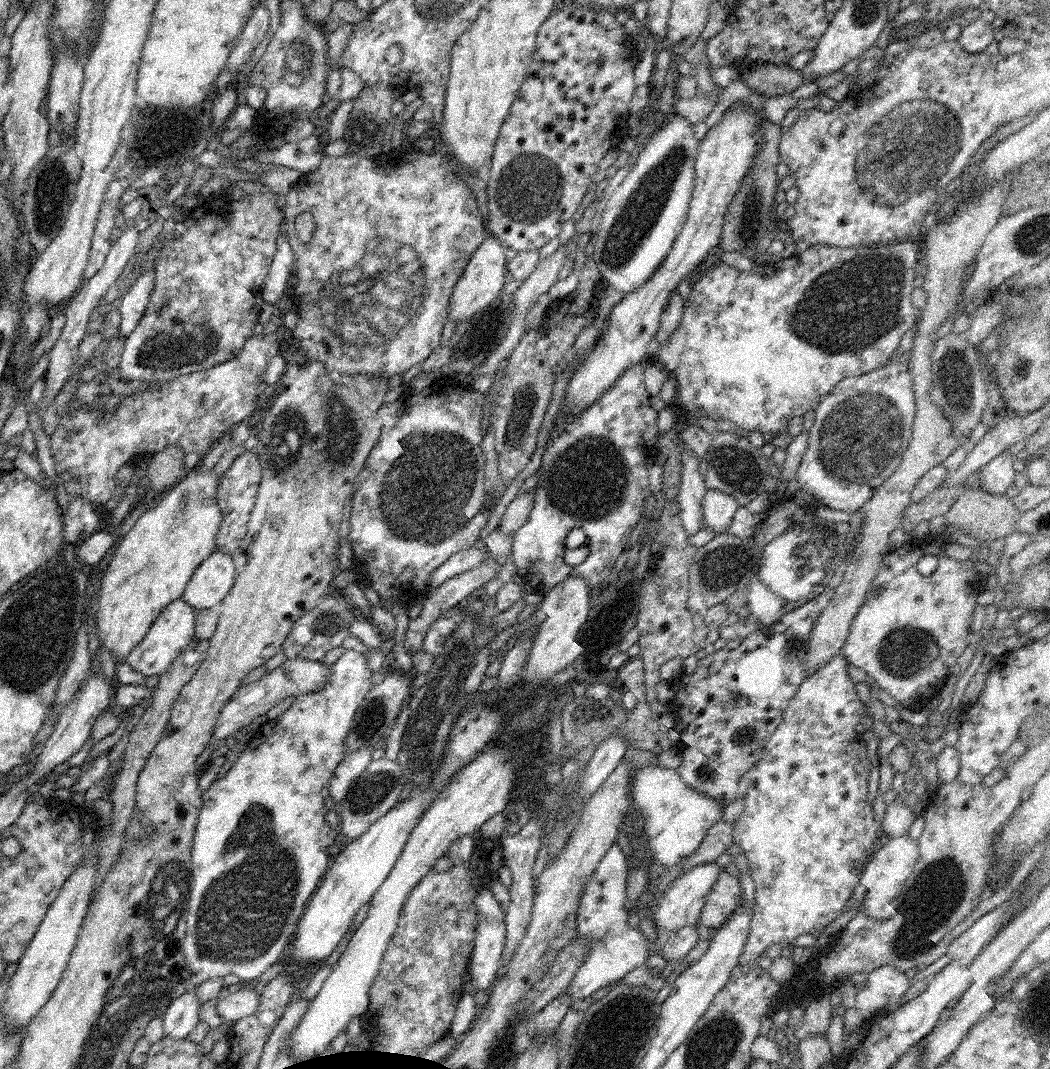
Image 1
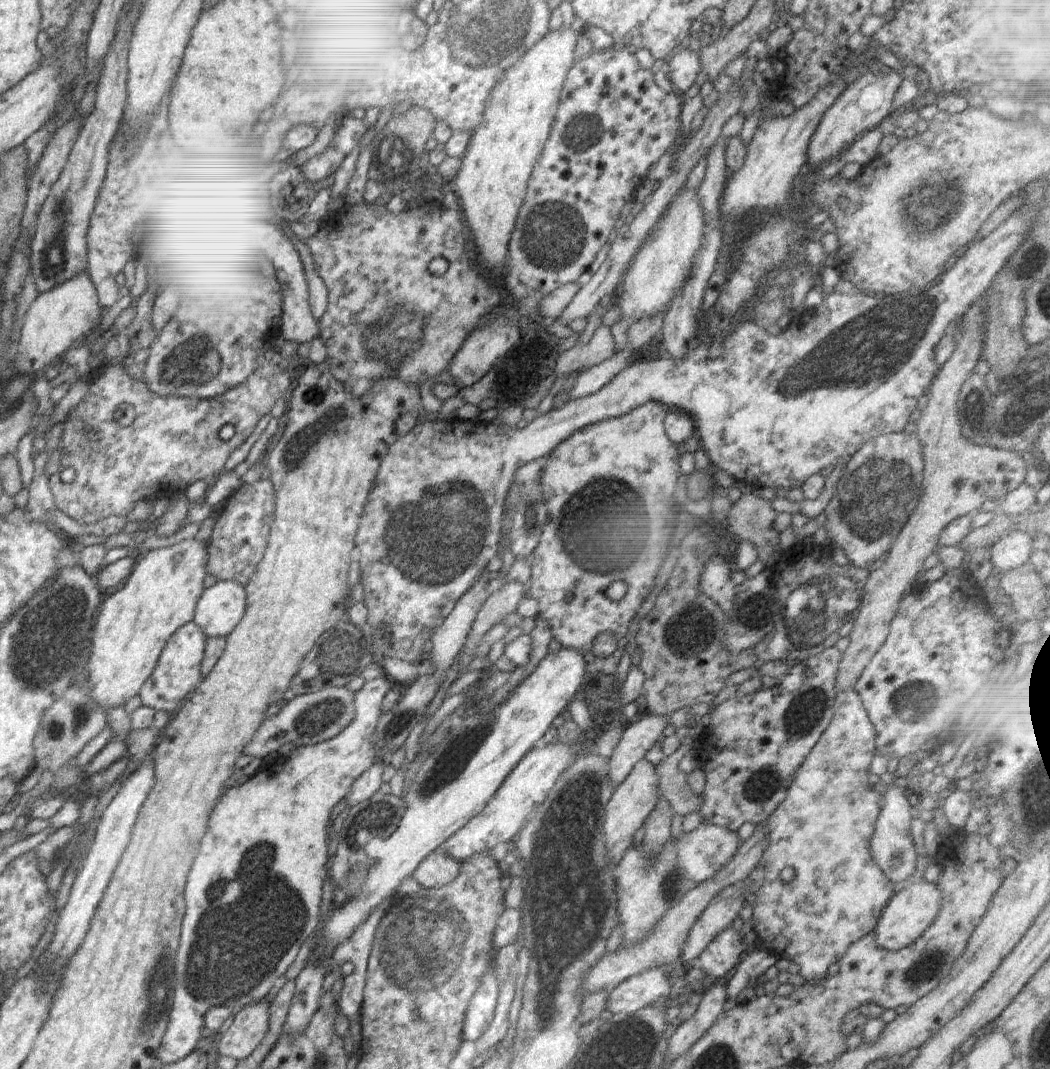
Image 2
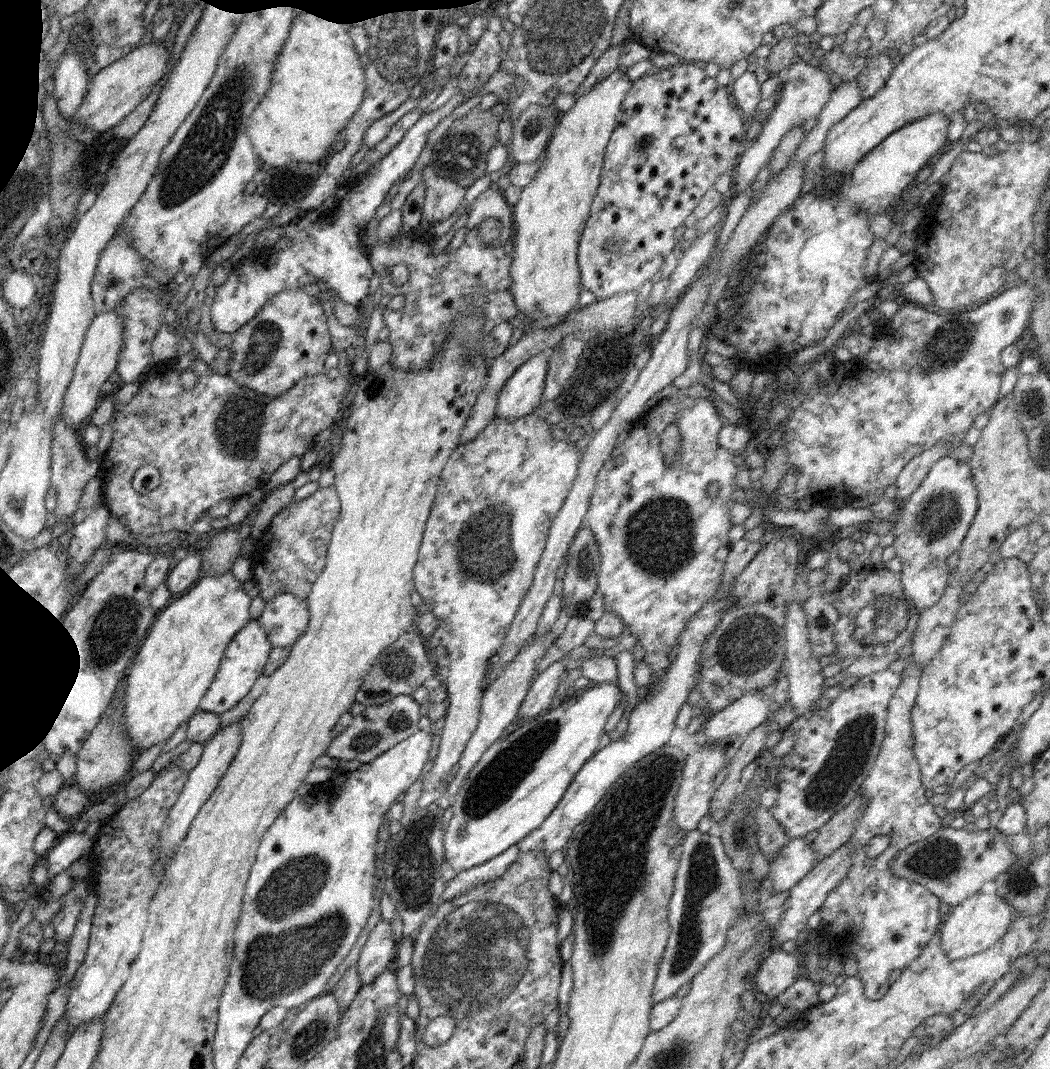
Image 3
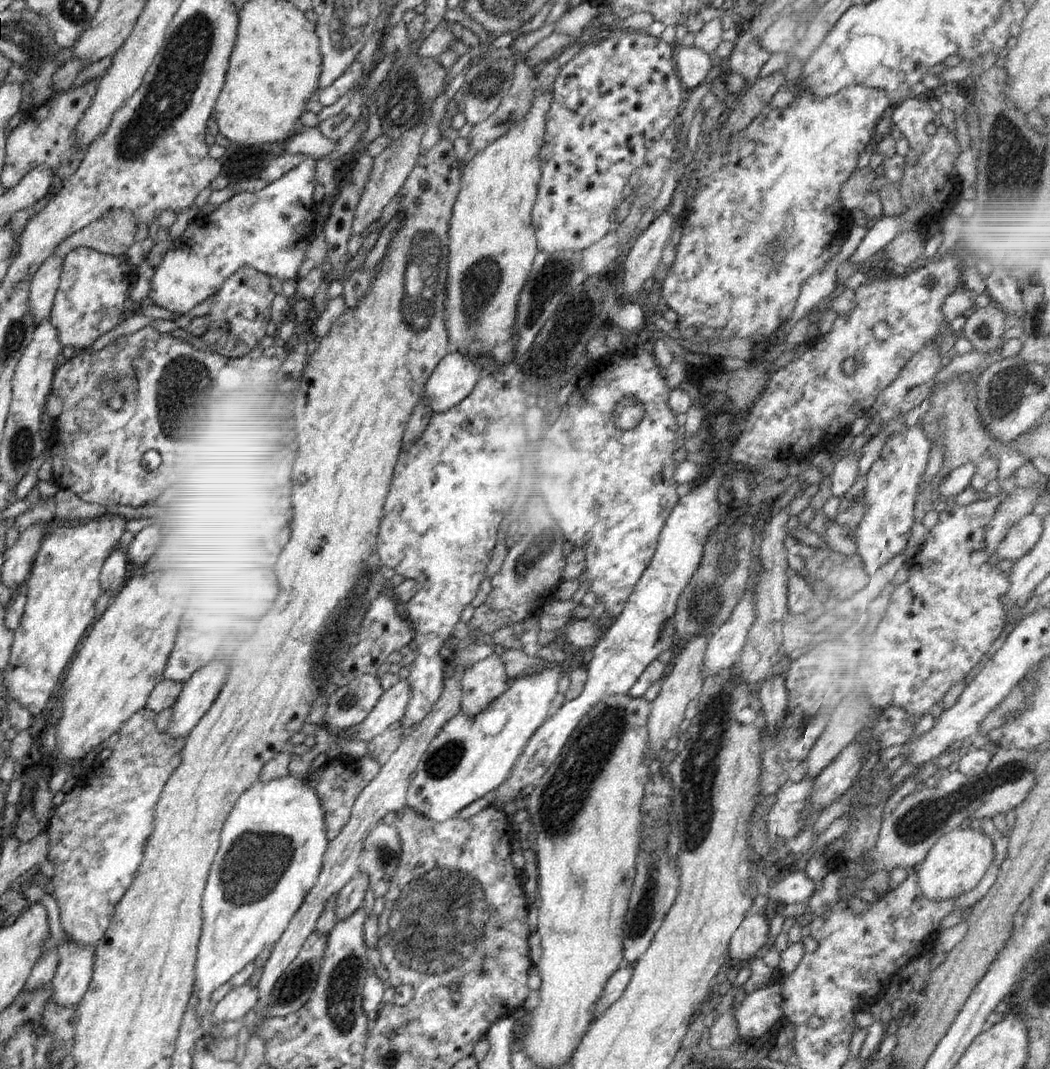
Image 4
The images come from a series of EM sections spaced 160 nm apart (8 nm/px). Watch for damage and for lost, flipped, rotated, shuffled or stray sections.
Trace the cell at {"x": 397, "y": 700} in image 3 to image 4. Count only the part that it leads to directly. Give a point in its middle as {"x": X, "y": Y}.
{"x": 348, "y": 706}

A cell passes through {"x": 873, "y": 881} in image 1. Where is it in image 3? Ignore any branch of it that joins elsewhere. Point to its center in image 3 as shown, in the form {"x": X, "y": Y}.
{"x": 971, "y": 927}

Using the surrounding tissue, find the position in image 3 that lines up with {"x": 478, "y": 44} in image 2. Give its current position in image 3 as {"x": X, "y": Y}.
{"x": 545, "y": 55}

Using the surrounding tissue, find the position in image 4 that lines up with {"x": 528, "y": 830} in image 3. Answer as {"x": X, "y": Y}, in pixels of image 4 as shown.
{"x": 488, "y": 796}

